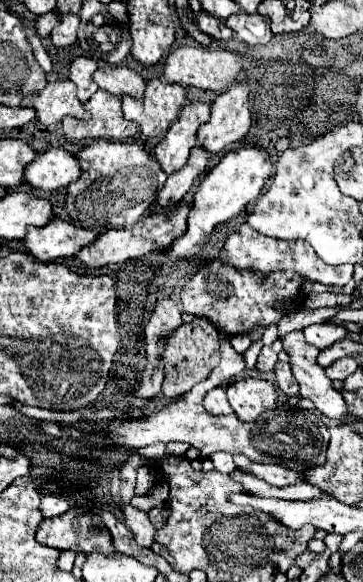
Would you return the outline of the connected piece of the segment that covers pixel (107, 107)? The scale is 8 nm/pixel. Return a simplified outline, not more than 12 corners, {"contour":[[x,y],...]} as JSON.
{"contour":[[99,89],[85,103],[89,121],[65,117],[65,137],[119,141],[139,133],[121,101]]}

